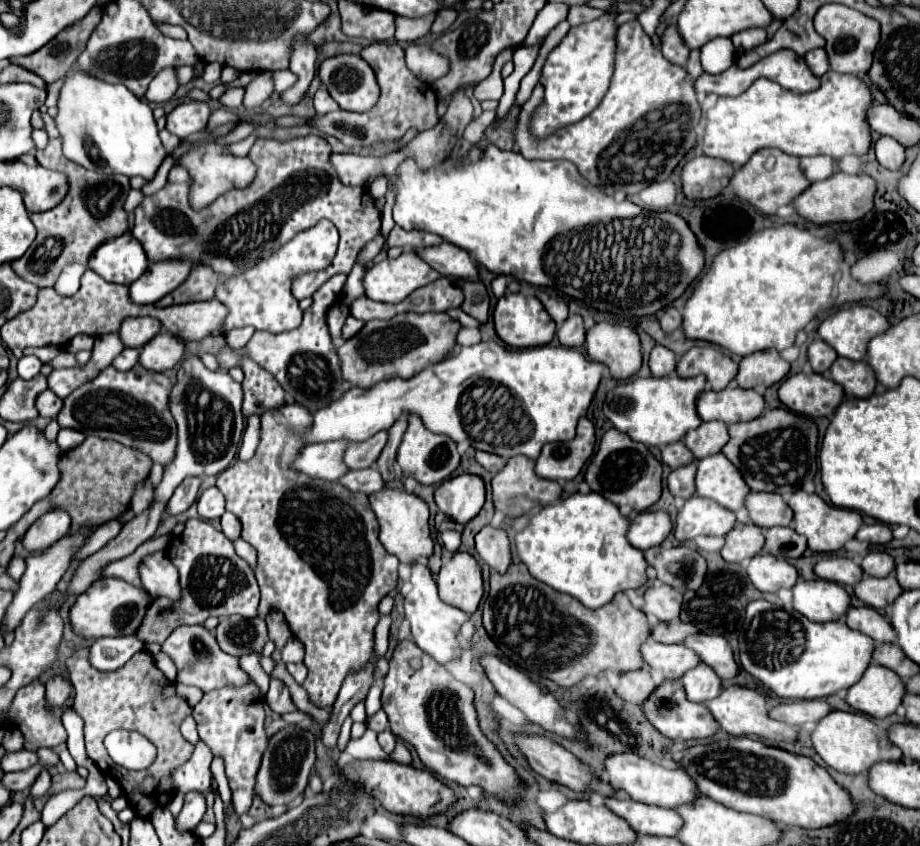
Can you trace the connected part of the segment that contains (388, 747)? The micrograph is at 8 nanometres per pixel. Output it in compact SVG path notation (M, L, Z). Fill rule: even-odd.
M384 730L378 734L378 740L380 740L380 746L384 748L384 752L392 754L394 752L394 746L396 746L396 736L390 732L390 730Z

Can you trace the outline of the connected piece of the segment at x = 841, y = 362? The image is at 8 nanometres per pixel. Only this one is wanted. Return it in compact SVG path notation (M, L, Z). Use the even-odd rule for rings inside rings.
M838 358L828 376L838 382L846 396L854 396L854 398L866 398L870 394L874 394L874 388L878 384L874 370L864 364L864 362L854 362L848 358Z

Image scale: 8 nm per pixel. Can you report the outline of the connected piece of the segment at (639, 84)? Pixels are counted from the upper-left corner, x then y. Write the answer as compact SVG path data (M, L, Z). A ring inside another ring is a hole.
M626 22L620 26L616 70L614 70L614 76L604 100L592 114L588 114L584 120L576 124L568 124L566 128L560 128L558 132L546 138L534 138L530 132L530 118L534 110L542 104L543 97L544 87L538 84L532 92L532 98L522 106L520 122L516 130L516 148L528 160L570 160L578 166L580 174L598 188L612 184L614 192L622 190L622 192L628 192L628 196L638 194L640 190L648 188L654 182L668 180L674 168L680 164L680 160L698 142L696 126L700 124L702 110L696 100L694 82L690 80L686 68L676 66L662 56L660 48L652 44L652 38L642 30L640 22Z

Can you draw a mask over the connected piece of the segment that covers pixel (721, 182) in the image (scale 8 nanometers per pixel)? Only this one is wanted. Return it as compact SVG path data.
M698 156L690 160L682 170L682 186L684 194L690 200L706 200L714 198L730 184L734 168L726 160Z

